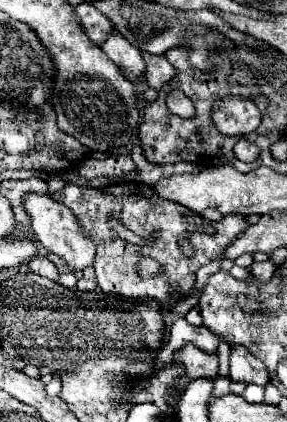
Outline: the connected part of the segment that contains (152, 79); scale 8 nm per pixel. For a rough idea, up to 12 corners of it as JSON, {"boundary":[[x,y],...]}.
{"boundary":[[143,54],[145,82],[161,90],[175,76],[175,68],[161,56]]}

